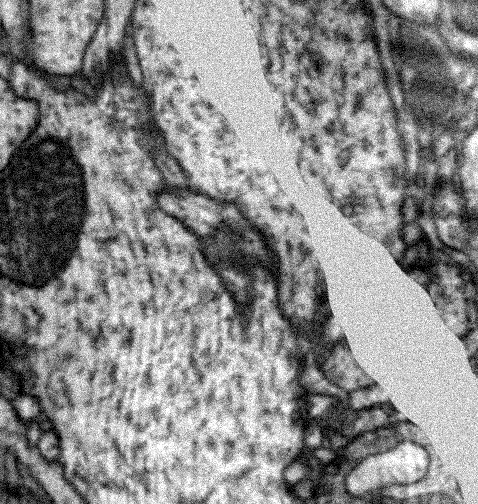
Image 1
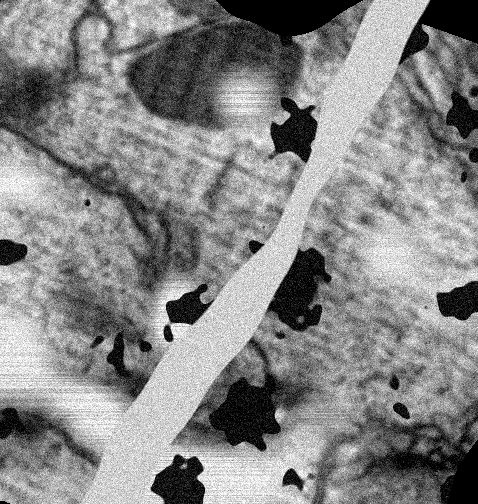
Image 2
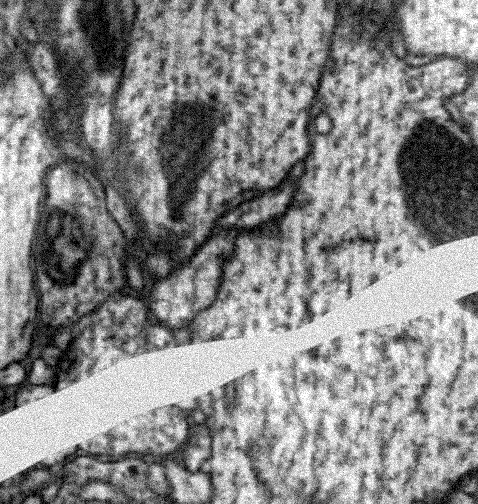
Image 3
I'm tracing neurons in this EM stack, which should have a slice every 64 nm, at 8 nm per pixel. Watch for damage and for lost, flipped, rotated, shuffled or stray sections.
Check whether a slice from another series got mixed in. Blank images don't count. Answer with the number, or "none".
none

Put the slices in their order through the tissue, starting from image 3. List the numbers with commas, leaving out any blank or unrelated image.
3, 2, 1

